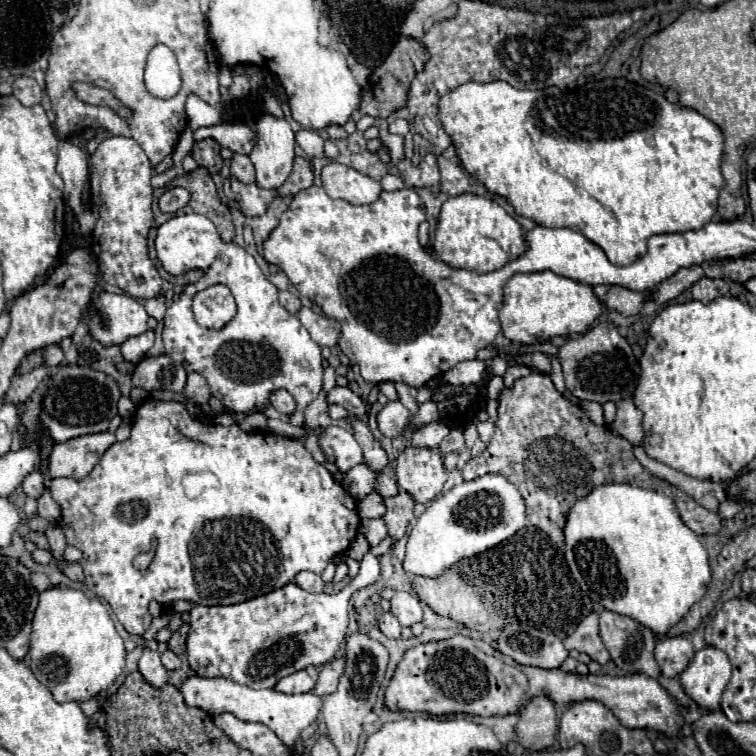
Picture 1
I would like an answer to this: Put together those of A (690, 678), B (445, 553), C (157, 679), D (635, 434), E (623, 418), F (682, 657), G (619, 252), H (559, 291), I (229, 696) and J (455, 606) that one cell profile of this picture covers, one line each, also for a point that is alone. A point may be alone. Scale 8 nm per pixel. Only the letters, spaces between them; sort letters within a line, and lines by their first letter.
A
B
C
D E
F
G
H
I
J

